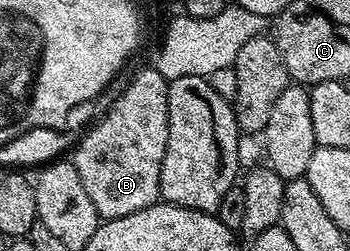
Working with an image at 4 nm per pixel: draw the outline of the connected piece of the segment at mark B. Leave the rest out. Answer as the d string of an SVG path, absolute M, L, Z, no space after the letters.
M148 68L138 76L136 74L122 92L121 98L103 115L104 119L98 124L96 122L74 146L76 155L72 154L70 161L78 168L78 176L82 176L86 196L90 196L90 204L94 204L101 219L130 216L148 206L157 205L160 198L162 160L166 156L168 143L168 83L169 79L154 68Z

